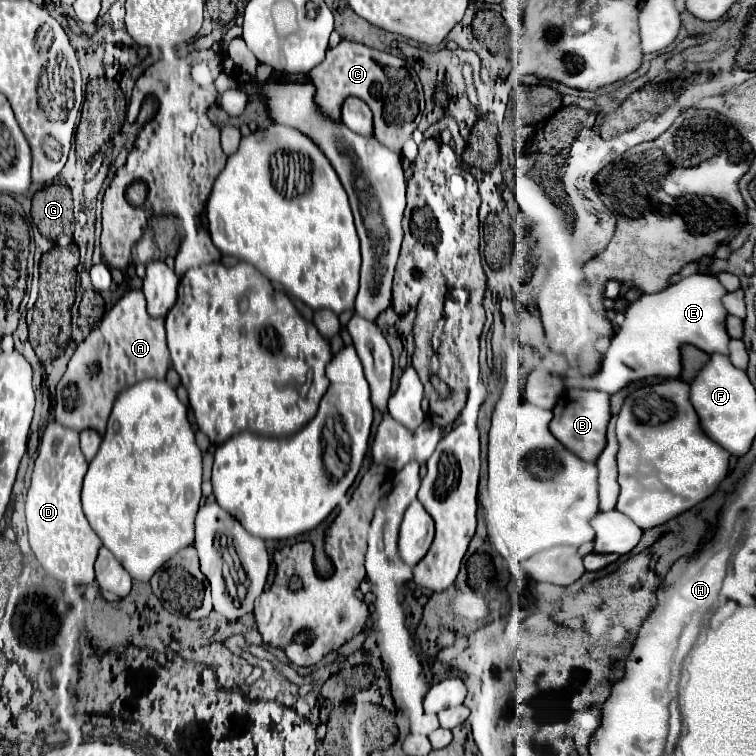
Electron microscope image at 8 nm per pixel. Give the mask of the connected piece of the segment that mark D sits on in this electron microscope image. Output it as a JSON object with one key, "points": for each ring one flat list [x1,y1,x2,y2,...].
{"points":[[50,422,44,428,44,436,38,446,38,458,26,498,26,522,34,556,52,578,66,584,94,582,94,562,98,548,102,546,80,504,82,478,86,470,88,462,80,450,78,432]]}

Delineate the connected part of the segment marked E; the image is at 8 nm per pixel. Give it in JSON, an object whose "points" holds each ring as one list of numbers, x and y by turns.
{"points":[[694,274,678,280,676,284,664,288,664,292,640,296,626,308,624,324,618,328,612,344,602,360,602,370,584,380,584,388,604,390,614,394,622,390,628,382,644,380,650,376,678,378,682,372,680,346,692,344,708,354,722,352,728,354,730,336,724,328,726,312,722,306,724,286,716,276]]}

